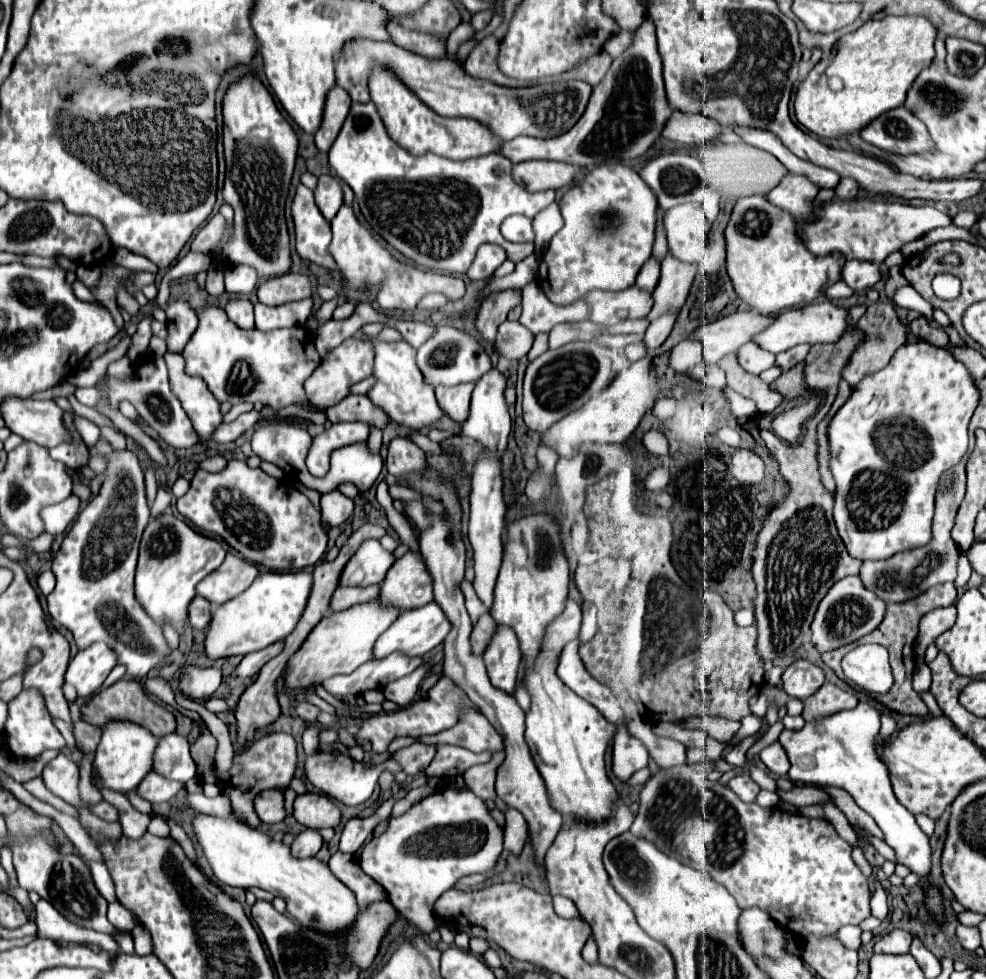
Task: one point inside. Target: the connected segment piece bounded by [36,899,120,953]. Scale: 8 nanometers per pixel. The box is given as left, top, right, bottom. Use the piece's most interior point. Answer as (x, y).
(51, 924)

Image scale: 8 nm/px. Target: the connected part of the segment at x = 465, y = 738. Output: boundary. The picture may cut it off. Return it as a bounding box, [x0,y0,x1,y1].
[419,708,504,753]

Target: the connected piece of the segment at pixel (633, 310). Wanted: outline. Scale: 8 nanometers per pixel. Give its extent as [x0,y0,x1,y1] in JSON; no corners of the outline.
[586,285,652,325]

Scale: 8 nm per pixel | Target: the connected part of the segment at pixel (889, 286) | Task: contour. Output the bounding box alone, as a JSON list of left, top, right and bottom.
[886,267,906,299]

